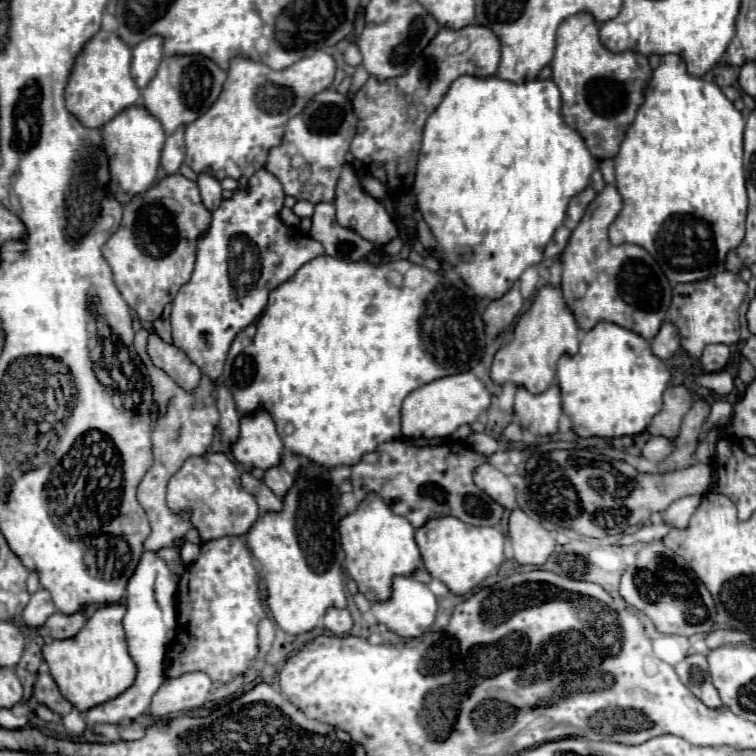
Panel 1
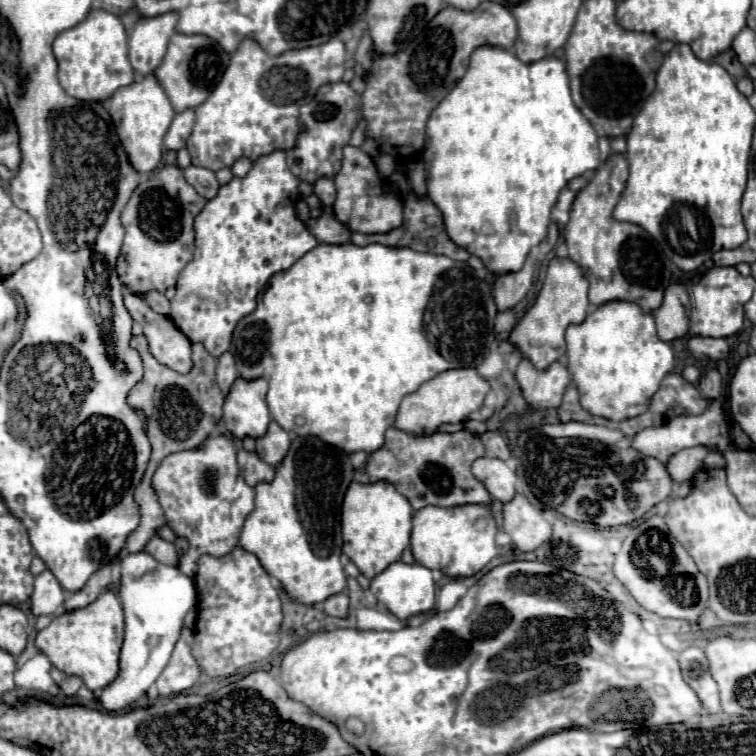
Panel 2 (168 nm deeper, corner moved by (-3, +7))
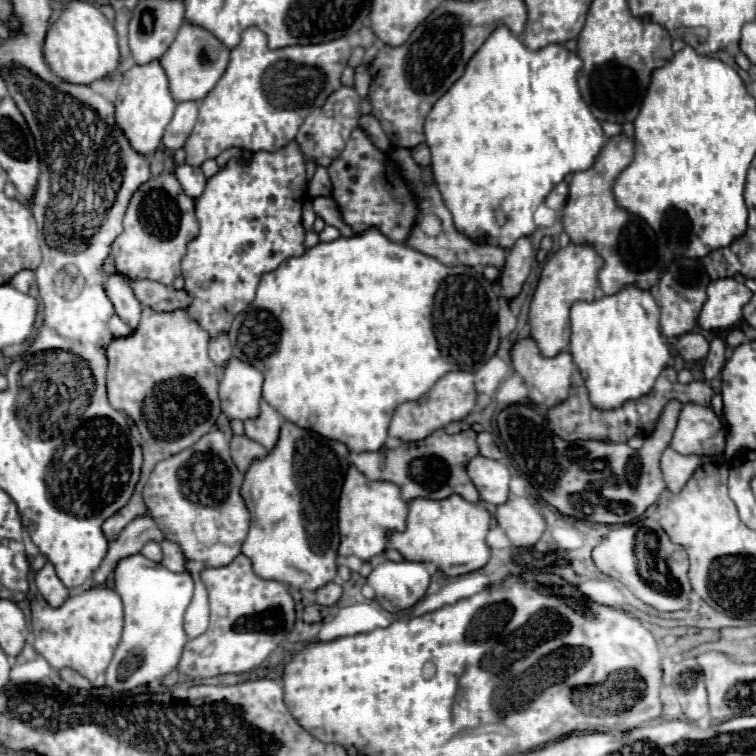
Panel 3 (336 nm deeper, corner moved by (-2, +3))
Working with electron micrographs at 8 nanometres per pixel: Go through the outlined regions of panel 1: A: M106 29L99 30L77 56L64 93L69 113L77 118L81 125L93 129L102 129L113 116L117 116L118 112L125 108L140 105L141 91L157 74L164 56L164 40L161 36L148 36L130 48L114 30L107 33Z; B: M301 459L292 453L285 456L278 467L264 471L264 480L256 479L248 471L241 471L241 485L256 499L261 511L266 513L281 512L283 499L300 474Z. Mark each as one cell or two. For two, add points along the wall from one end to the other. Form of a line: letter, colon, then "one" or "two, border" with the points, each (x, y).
A: two, border (132, 48), (129, 74), (140, 91)
B: two, border (264, 480), (266, 486), (282, 500)

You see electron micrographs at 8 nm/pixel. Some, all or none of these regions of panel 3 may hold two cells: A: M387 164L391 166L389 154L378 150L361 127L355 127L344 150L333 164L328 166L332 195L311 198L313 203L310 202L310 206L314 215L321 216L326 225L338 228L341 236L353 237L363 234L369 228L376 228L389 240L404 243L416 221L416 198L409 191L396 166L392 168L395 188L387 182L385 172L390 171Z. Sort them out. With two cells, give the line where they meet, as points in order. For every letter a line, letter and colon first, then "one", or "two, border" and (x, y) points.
A: two, border (331, 196), (342, 220), (356, 233)

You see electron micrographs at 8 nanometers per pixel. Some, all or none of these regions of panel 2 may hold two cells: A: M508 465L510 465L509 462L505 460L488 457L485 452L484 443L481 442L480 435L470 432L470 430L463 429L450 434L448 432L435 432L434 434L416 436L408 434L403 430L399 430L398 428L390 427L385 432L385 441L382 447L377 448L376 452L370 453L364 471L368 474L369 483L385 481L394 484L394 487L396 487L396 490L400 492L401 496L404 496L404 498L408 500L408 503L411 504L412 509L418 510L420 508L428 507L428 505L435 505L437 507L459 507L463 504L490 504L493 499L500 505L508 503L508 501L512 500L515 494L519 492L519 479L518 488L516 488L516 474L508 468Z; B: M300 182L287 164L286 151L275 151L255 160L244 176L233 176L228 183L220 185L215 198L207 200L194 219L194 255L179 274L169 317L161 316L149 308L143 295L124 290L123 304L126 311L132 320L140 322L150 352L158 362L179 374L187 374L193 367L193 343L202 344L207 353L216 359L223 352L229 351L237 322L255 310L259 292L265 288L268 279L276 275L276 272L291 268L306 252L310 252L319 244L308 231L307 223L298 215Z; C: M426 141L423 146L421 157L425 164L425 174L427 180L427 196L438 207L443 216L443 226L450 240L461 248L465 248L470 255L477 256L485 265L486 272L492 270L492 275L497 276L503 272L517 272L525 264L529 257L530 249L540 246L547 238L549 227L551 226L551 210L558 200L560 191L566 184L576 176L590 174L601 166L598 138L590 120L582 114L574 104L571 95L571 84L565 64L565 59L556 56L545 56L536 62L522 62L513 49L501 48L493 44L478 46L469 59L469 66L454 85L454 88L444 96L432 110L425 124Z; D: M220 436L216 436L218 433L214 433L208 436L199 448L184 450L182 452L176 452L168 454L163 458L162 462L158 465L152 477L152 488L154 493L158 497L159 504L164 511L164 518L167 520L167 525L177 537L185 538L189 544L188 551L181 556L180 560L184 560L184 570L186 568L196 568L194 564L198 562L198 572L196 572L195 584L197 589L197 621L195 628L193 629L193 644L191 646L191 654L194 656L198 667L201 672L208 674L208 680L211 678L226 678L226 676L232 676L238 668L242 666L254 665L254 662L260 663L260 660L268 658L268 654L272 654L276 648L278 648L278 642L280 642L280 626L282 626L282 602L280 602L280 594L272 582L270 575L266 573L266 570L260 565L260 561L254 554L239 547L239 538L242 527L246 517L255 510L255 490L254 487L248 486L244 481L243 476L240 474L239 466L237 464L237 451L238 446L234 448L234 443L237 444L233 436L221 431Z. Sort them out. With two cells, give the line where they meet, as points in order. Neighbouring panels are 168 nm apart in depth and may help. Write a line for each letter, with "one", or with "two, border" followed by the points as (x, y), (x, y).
A: two, border (485, 455), (481, 455), (471, 464), (470, 471), (483, 485), (492, 499)
B: two, border (169, 317), (179, 331), (191, 344)
C: one
D: two, border (238, 547), (220, 556), (203, 554), (197, 561)

